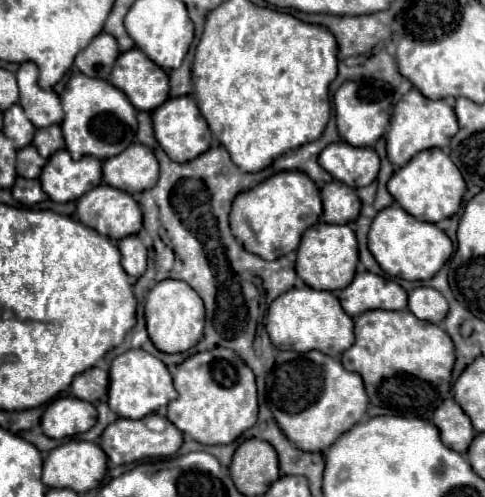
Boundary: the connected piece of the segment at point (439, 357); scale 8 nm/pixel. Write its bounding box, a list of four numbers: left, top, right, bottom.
[341,309,455,419]

